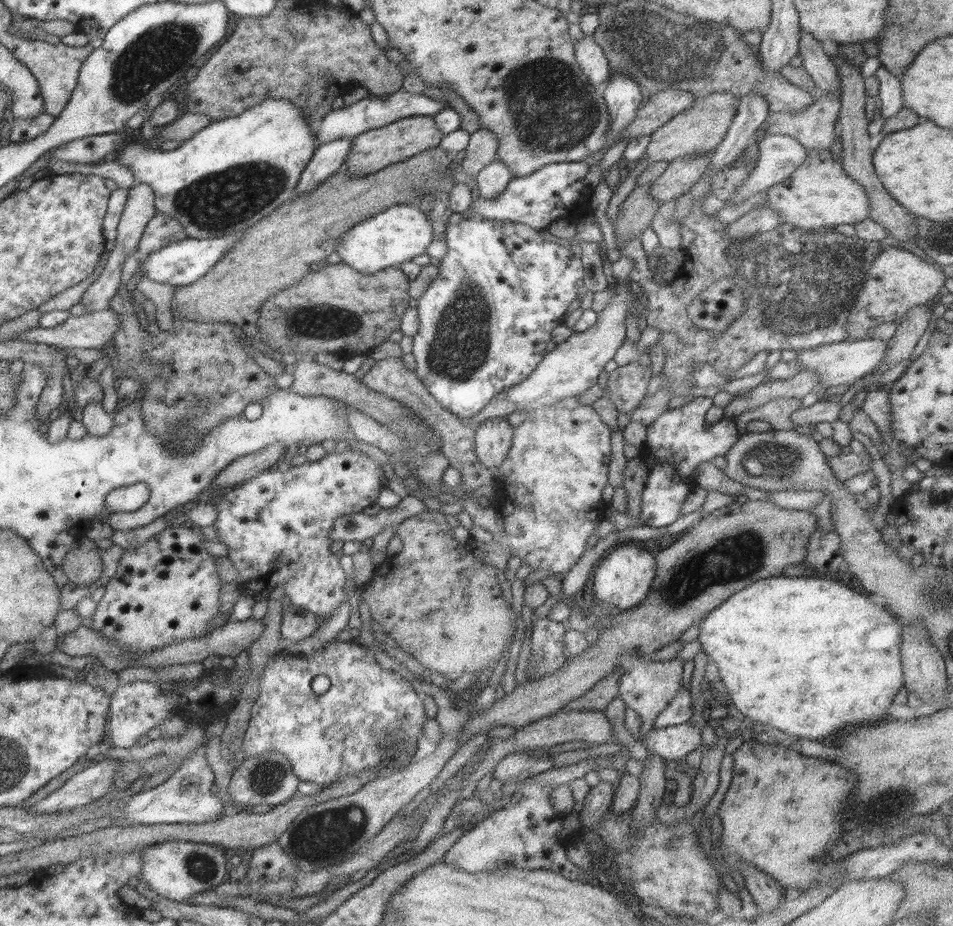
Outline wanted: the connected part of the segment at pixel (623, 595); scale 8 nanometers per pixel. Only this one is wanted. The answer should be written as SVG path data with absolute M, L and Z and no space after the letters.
M626 541L597 566L593 574L594 597L605 606L617 607L620 611L637 607L648 594L655 568L653 556L639 542Z

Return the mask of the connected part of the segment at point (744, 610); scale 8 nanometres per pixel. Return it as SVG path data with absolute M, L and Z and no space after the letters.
M780 574L753 582L745 589L735 592L729 599L725 599L717 609L711 610L697 624L700 643L700 652L705 653L707 660L715 663L719 679L725 686L727 693L731 695L731 704L740 712L746 722L758 722L767 728L777 728L788 735L796 736L799 740L821 740L821 738L837 738L839 732L845 728L867 724L869 720L883 720L887 718L885 710L892 703L893 696L904 687L902 682L901 661L899 656L899 644L901 644L901 623L884 610L883 606L877 606L869 601L868 596L855 592L850 587L843 586L835 580L825 578L786 578Z

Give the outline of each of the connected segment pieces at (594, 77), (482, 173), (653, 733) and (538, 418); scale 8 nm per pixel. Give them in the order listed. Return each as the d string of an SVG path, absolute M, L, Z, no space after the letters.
M585 35L579 40L573 40L573 55L576 64L591 82L597 86L610 76L610 67L604 51L599 45L595 44L591 35Z
M497 158L491 160L475 176L477 190L481 199L493 199L505 190L509 180L514 176L505 166L504 162Z
M687 721L669 727L652 727L641 737L645 748L664 757L667 762L683 758L687 752L701 746L701 733L697 725Z
M569 396L551 405L545 405L543 407L537 407L527 413L525 420L519 424L518 427L513 427L511 446L507 451L507 456L501 464L494 469L494 478L499 480L499 488L495 490L496 500L493 506L495 506L500 512L500 516L503 520L503 534L505 534L505 544L509 547L510 554L513 557L517 557L521 560L521 564L529 566L529 572L535 572L535 570L543 570L543 572L549 572L550 576L563 575L575 565L579 558L583 555L584 551L589 549L587 545L587 538L594 534L593 529L598 526L602 514L606 511L607 504L601 499L601 490L605 488L607 484L607 470L611 456L610 446L610 429L607 424L604 424L599 419L599 416L591 405L583 405L577 401L576 396Z

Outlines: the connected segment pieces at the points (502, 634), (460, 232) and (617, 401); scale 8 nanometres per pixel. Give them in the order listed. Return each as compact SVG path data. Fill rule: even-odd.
M425 510L413 514L413 516L409 516L409 518L405 518L403 522L400 522L398 526L395 527L394 536L399 536L403 543L403 549L397 555L386 557L376 566L371 579L365 584L365 588L363 588L365 596L359 598L359 601L369 609L371 619L379 625L381 631L389 634L389 636L395 640L403 652L407 652L407 654L415 658L421 666L431 671L436 681L444 682L448 680L450 683L463 676L466 672L467 674L475 674L475 672L480 673L482 670L485 670L487 666L494 667L497 660L501 658L503 650L507 648L509 638L513 636L513 632L516 630L515 622L517 620L515 612L513 612L510 606L507 606L503 598L501 598L498 583L496 582L496 572L499 572L499 570L495 569L494 566L474 558L468 543L464 545L458 544L455 539L453 539L452 527L447 524L443 514L439 513L439 511Z
M477 217L462 219L457 224L449 224L443 231L445 235L446 252L439 259L440 266L436 277L429 282L425 292L416 299L416 309L418 314L418 329L415 336L412 336L412 352L415 359L415 369L413 372L419 381L425 385L429 394L451 414L459 418L471 418L481 410L497 392L505 388L510 388L523 382L528 378L528 374L538 365L538 362L545 355L545 348L550 342L551 331L559 324L563 324L567 306L571 300L575 300L577 292L583 289L584 268L579 256L571 253L568 247L561 246L555 242L548 242L539 236L540 230L529 228L525 224L508 221L483 220Z
M638 362L618 366L608 373L607 397L616 410L629 415L633 408L643 405L651 368Z

